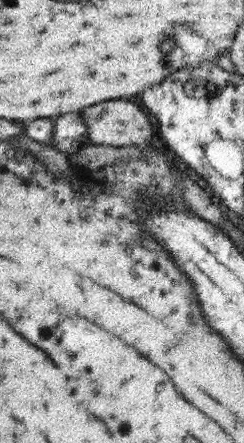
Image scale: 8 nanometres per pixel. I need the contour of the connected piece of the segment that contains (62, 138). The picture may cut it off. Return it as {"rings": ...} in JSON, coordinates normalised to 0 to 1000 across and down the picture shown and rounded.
{"rings":[[[324,255],[246,262],[213,284],[209,325],[217,339],[279,352],[336,339],[361,323],[352,289]]]}

